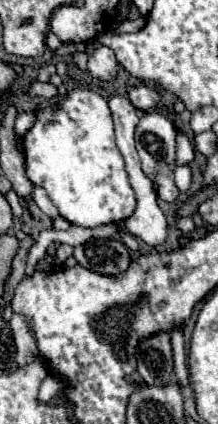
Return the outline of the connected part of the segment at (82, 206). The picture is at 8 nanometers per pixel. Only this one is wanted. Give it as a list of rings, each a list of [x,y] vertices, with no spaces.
[[[72,88],[58,104],[36,110],[36,120],[24,136],[26,176],[32,184],[42,186],[60,216],[74,226],[94,228],[110,222],[122,222],[134,212],[134,190],[126,178],[122,154],[114,140],[114,124],[106,100],[88,88]]]

